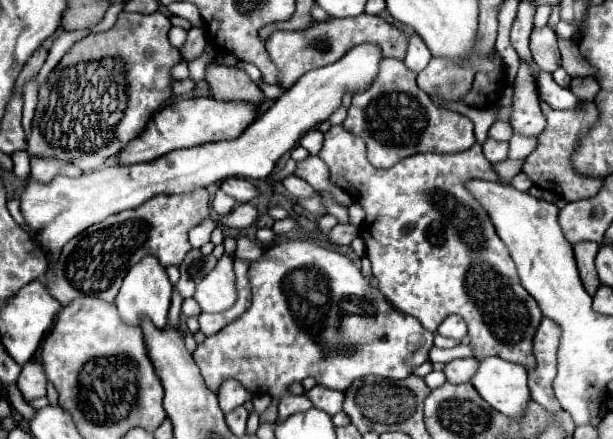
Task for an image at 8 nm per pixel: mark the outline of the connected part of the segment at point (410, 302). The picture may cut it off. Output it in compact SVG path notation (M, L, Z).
M331 126L325 132L319 158L329 166L331 180L337 186L347 190L355 200L361 200L367 218L359 226L359 236L365 240L365 254L371 260L371 272L377 280L377 288L393 306L397 306L397 310L415 316L431 332L435 332L445 316L459 314L469 326L471 346L477 352L477 360L485 356L499 356L529 368L535 364L531 340L543 318L541 310L529 292L521 288L511 254L497 236L485 208L481 208L481 204L473 200L473 194L465 190L465 182L473 178L511 186L511 180L505 180L495 172L493 164L483 156L479 144L473 144L469 150L457 154L409 156L389 170L379 170L369 164L363 138L357 138L343 126Z

